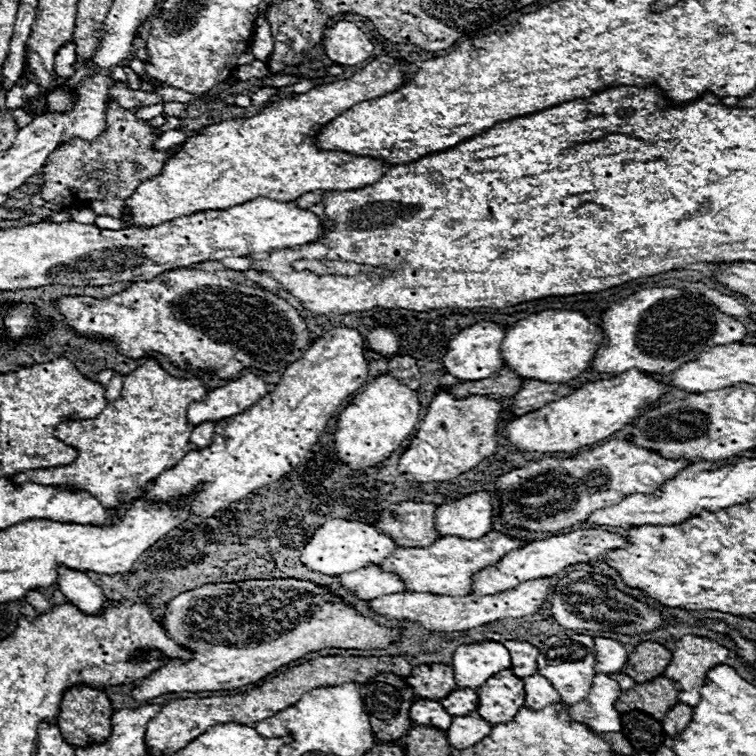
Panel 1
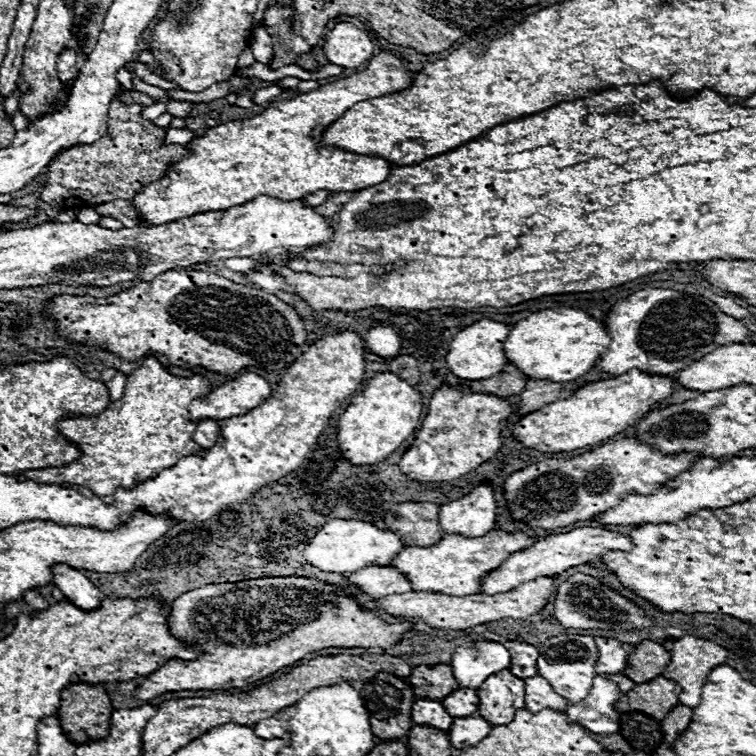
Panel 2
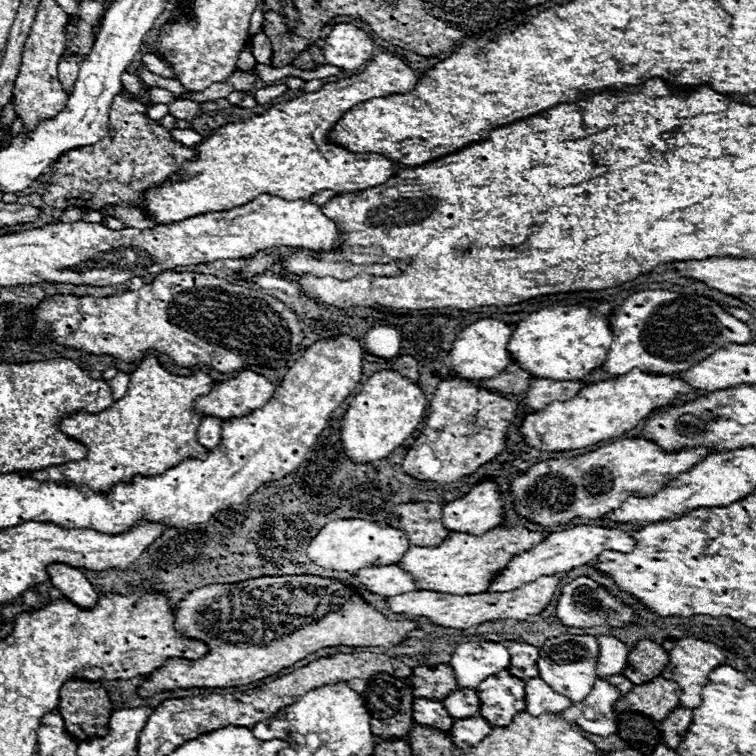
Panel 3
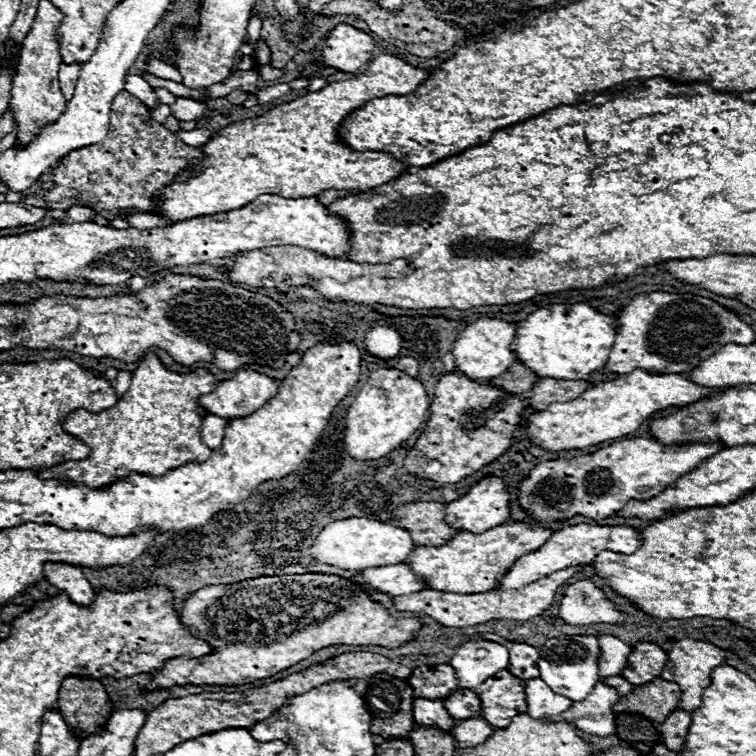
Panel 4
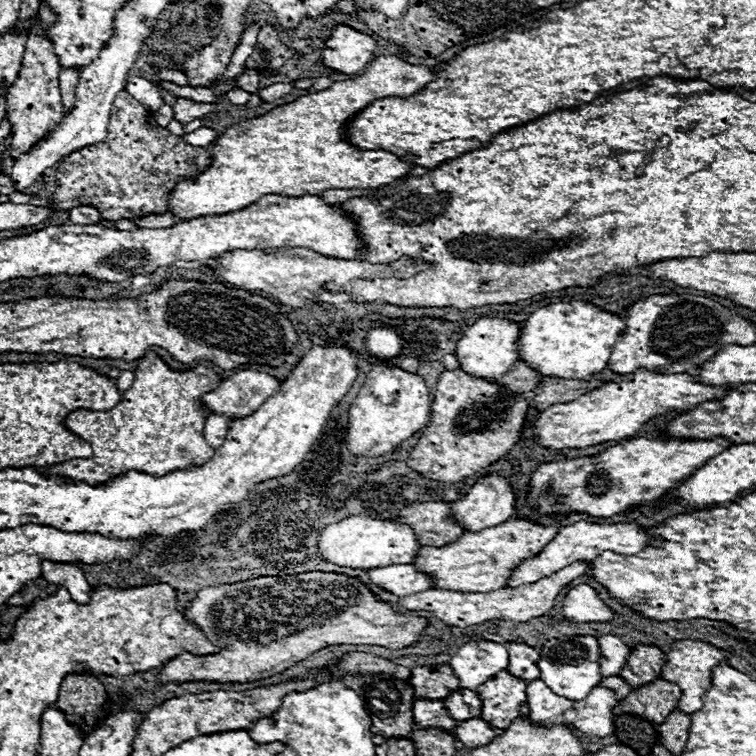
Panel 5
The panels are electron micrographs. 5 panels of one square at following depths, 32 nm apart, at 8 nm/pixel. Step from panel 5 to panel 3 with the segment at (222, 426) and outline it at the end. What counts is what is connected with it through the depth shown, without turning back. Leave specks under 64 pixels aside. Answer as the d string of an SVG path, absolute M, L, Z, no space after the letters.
M202 420L202 424L198 426L198 442L204 446L204 448L214 448L216 444L220 444L220 422L222 420Z

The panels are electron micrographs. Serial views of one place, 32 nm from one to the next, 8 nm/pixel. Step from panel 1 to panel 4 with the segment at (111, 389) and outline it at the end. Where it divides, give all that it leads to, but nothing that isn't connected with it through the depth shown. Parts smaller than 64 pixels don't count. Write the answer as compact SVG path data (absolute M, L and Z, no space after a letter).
M118 372L118 376L112 380L112 386L116 390L116 396L124 396L124 392L128 390L130 386L130 372Z

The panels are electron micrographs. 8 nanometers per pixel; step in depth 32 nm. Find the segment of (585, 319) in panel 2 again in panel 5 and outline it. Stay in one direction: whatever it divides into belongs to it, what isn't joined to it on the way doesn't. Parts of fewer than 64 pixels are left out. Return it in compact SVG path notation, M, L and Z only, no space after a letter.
M576 300L550 304L546 308L538 308L528 320L520 324L518 352L522 362L530 364L540 376L582 380L606 368L612 346L616 344L622 330L624 322L620 316L602 312L588 302Z

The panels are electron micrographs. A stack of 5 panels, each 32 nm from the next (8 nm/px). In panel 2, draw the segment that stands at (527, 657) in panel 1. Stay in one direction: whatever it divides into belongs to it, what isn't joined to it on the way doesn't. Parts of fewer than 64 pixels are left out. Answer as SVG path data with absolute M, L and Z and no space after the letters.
M506 640L506 648L512 658L512 668L510 672L516 672L520 678L536 676L536 660L538 660L538 648L528 644L528 642L518 642L518 640Z

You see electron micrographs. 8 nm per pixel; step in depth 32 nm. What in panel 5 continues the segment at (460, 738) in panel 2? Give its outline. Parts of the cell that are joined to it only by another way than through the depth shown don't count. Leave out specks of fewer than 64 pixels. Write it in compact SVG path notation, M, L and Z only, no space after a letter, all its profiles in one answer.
M470 718L470 720L458 722L452 734L464 748L478 748L480 744L488 744L488 740L496 736L494 728L482 718Z

